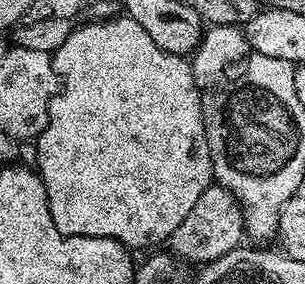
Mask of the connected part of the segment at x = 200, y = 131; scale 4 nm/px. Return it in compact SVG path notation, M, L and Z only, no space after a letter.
M113 17L105 18L103 21L96 21L98 23L88 23L85 27L80 27L77 31L72 31L63 36L59 40L58 46L55 48L52 55L52 69L56 72L57 76L62 77L62 83L64 79L64 92L60 95L60 100L55 100L54 105L48 108L48 127L40 136L35 140L34 146L36 146L36 163L38 168L38 174L41 179L44 180L44 188L48 194L48 208L52 211L52 220L54 225L60 231L61 236L74 236L74 235L89 235L90 237L106 237L107 239L116 239L118 242L123 243L125 247L129 249L135 249L135 247L148 247L151 243L162 244L168 241L174 231L178 229L181 222L189 214L191 214L194 206L200 201L201 195L207 190L210 184L213 182L214 176L212 174L212 158L208 152L208 146L206 145L206 137L204 136L204 118L200 112L200 88L196 82L195 75L192 74L192 69L187 58L171 55L166 53L162 49L158 49L158 45L154 45L154 41L150 41L150 37L146 37L146 33L142 29L142 25L138 25L138 21L129 19L127 17Z

